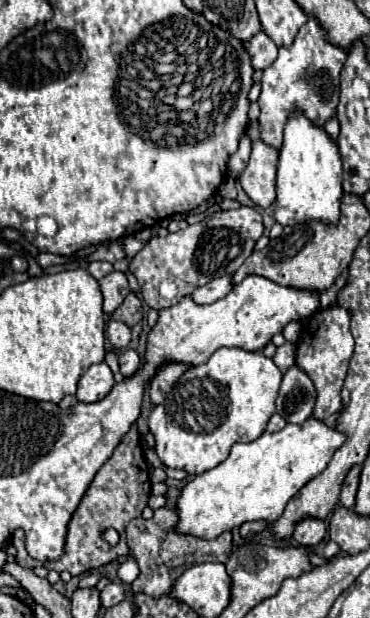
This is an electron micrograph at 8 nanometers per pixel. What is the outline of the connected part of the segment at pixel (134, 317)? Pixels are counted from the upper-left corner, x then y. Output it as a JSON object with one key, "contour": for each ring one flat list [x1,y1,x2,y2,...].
{"contour":[[129,294,123,304,113,312,113,320,121,320,127,326,135,326,137,322,143,320,143,302,137,298,137,294]]}

